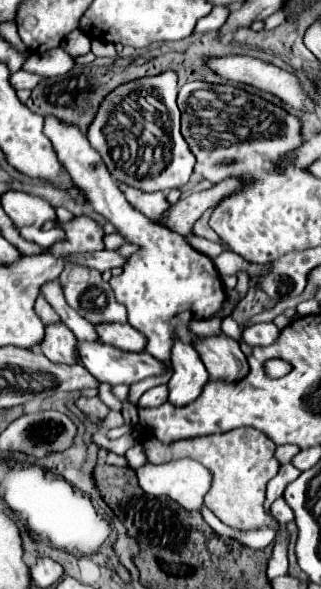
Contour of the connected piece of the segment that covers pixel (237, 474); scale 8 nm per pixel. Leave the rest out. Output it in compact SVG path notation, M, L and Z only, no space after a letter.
M244 427L218 435L180 439L168 445L154 439L154 435L150 433L142 433L140 441L144 443L146 457L150 463L166 463L170 459L180 457L190 457L202 463L212 473L212 487L206 493L204 503L222 523L234 529L258 529L264 525L276 525L276 521L264 513L262 505L266 497L266 485L272 477L276 477L280 463L274 457L276 443L268 439L262 431Z

